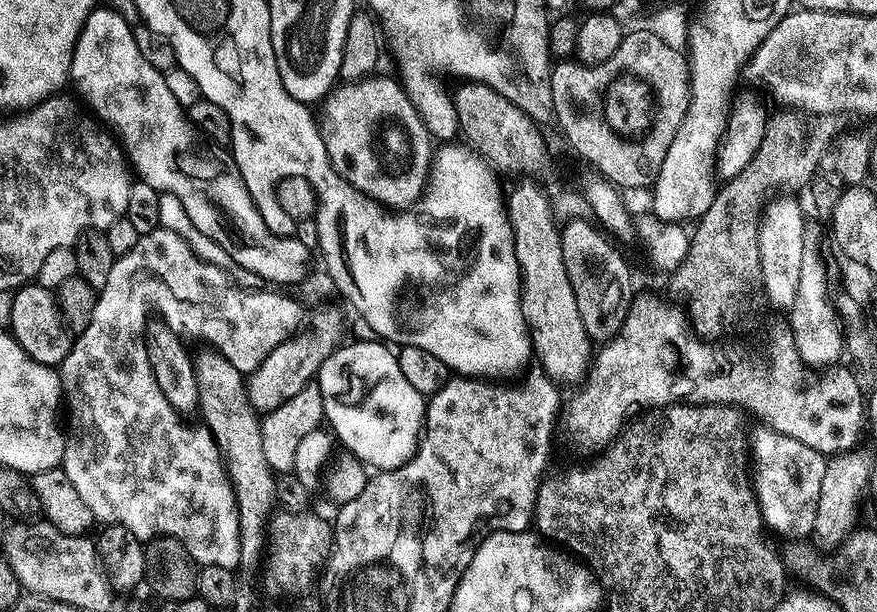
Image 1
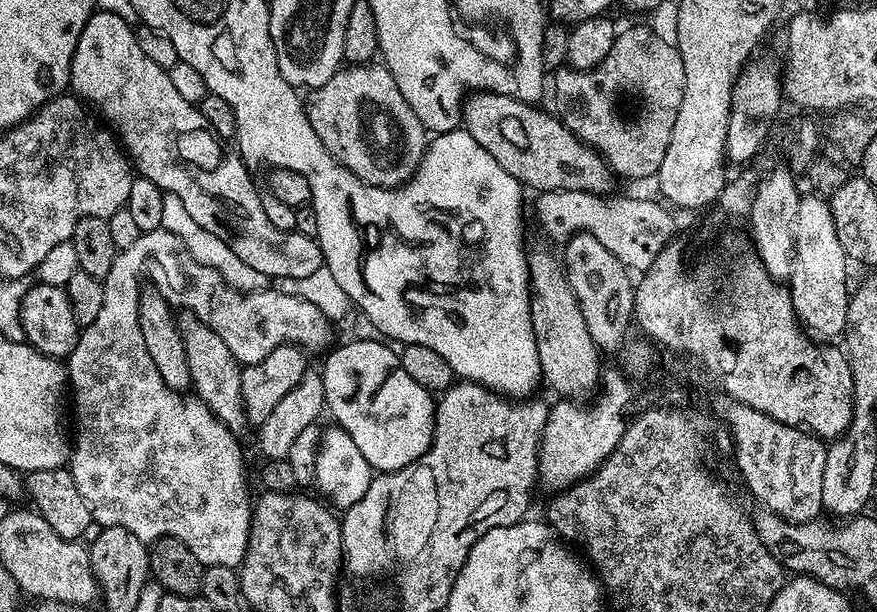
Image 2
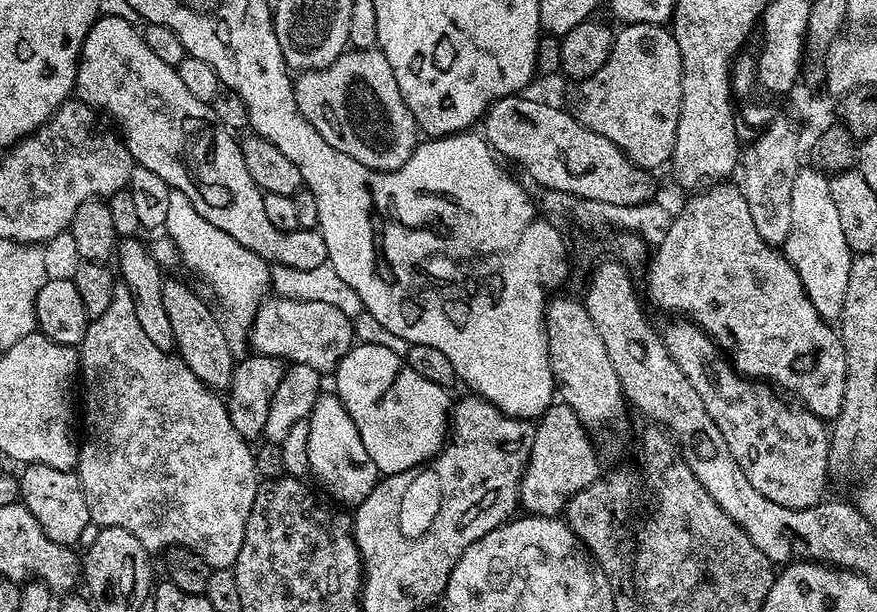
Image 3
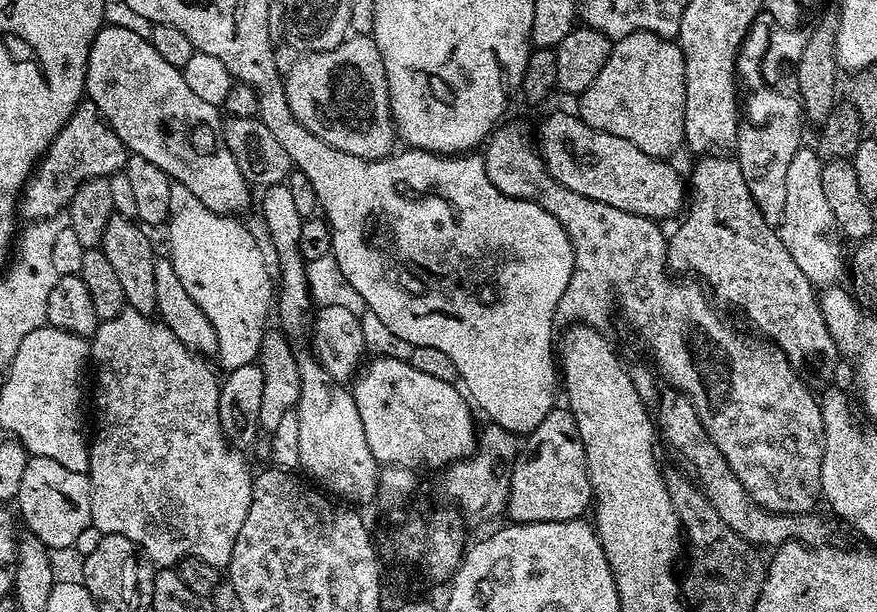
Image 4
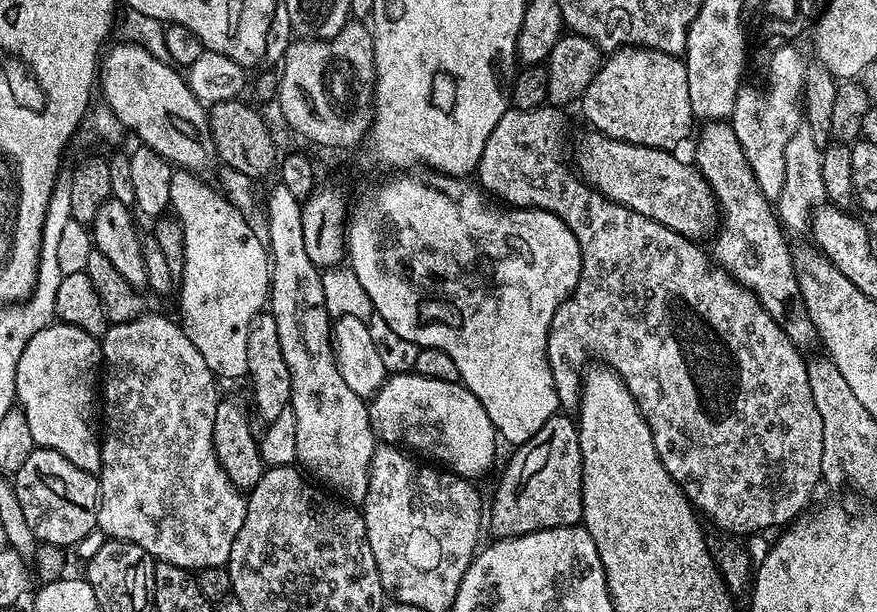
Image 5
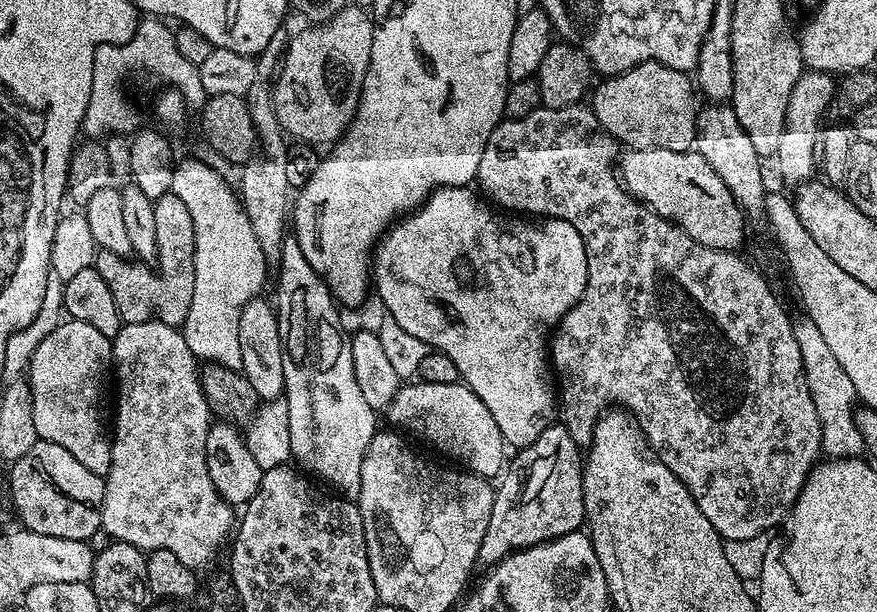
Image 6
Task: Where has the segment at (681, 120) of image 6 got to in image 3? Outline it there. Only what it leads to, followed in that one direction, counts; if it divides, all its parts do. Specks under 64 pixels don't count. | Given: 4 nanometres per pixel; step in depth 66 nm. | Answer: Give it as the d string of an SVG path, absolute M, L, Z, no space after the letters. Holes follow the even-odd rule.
M624 24L621 32L615 33L610 58L606 66L590 78L579 81L572 92L572 116L582 126L610 138L640 168L657 170L669 163L678 134L678 118L682 106L682 54L678 42L667 27L658 24Z

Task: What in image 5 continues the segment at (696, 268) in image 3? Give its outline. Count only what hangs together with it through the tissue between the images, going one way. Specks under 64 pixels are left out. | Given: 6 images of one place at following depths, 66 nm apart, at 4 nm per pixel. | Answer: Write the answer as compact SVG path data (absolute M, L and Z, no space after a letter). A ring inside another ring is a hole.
M708 122L695 137L696 160L695 167L700 169L704 180L716 196L718 209L718 231L716 241L710 247L710 256L719 267L723 268L736 283L748 288L760 300L760 304L782 326L782 330L790 337L797 348L807 349L807 344L816 344L818 337L814 322L810 322L810 314L806 310L806 302L802 298L802 290L798 286L798 278L792 261L793 245L788 245L789 237L780 223L780 217L774 211L773 203L766 199L762 190L758 190L758 182L746 162L746 154L742 154L742 146L734 134L731 123Z

